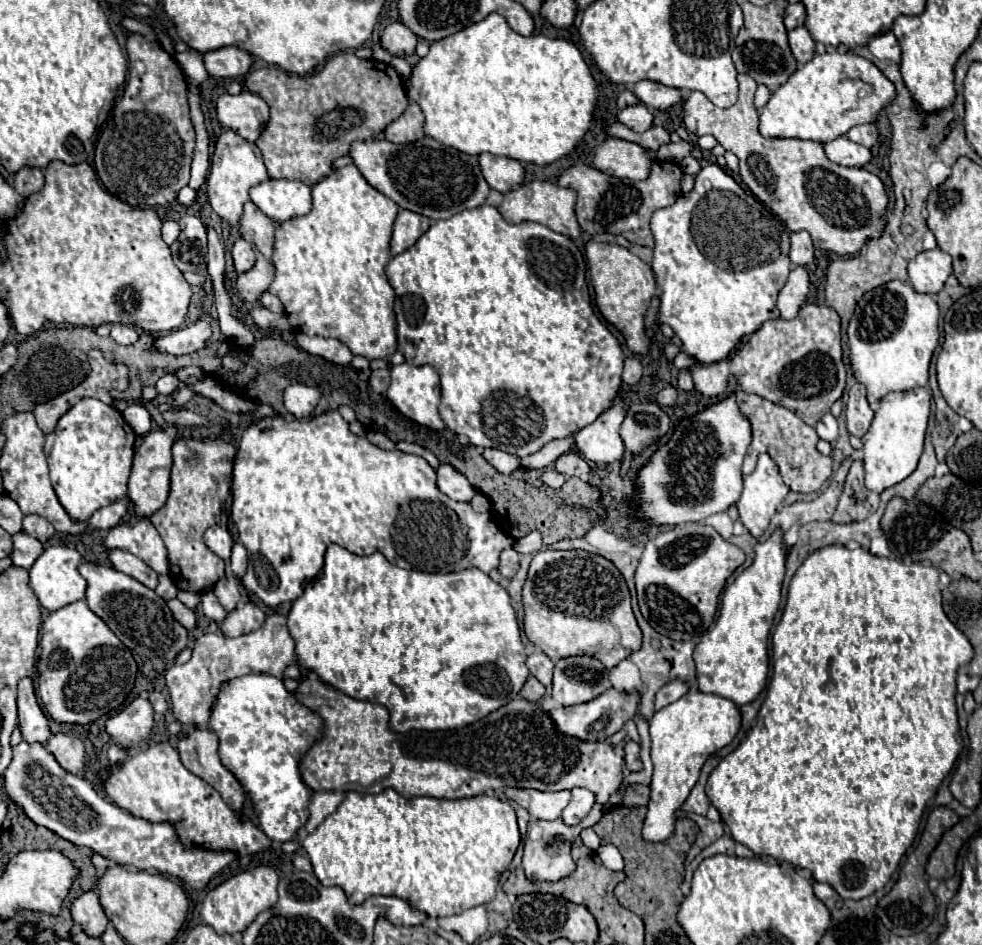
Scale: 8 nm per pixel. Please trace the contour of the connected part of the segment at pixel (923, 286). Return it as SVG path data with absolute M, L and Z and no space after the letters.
M939 248L925 250L909 262L911 284L917 292L923 292L923 294L941 292L951 272L953 272L951 256L947 252L941 252Z

